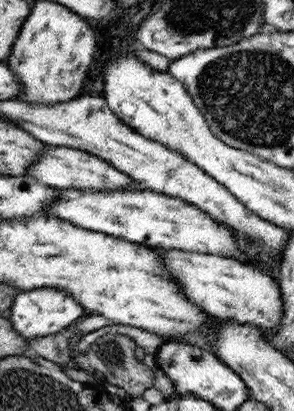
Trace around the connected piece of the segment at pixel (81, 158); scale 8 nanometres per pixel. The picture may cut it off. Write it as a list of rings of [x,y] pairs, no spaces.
[[[49,145],[44,148],[44,155],[32,164],[32,169],[28,172],[30,177],[36,181],[43,182],[54,188],[74,188],[79,190],[120,190],[120,188],[130,189],[134,179],[122,170],[116,169],[110,162],[103,158],[96,157],[95,154],[86,153],[81,149],[74,149],[66,146]]]

